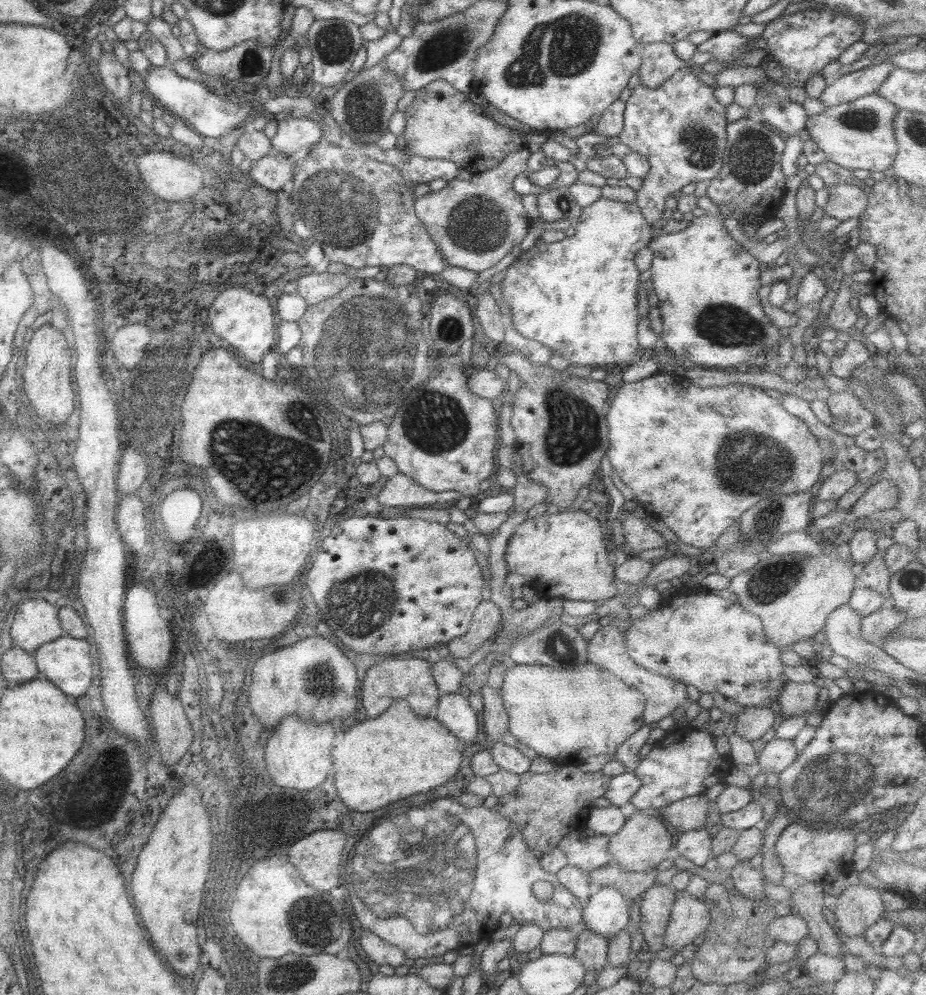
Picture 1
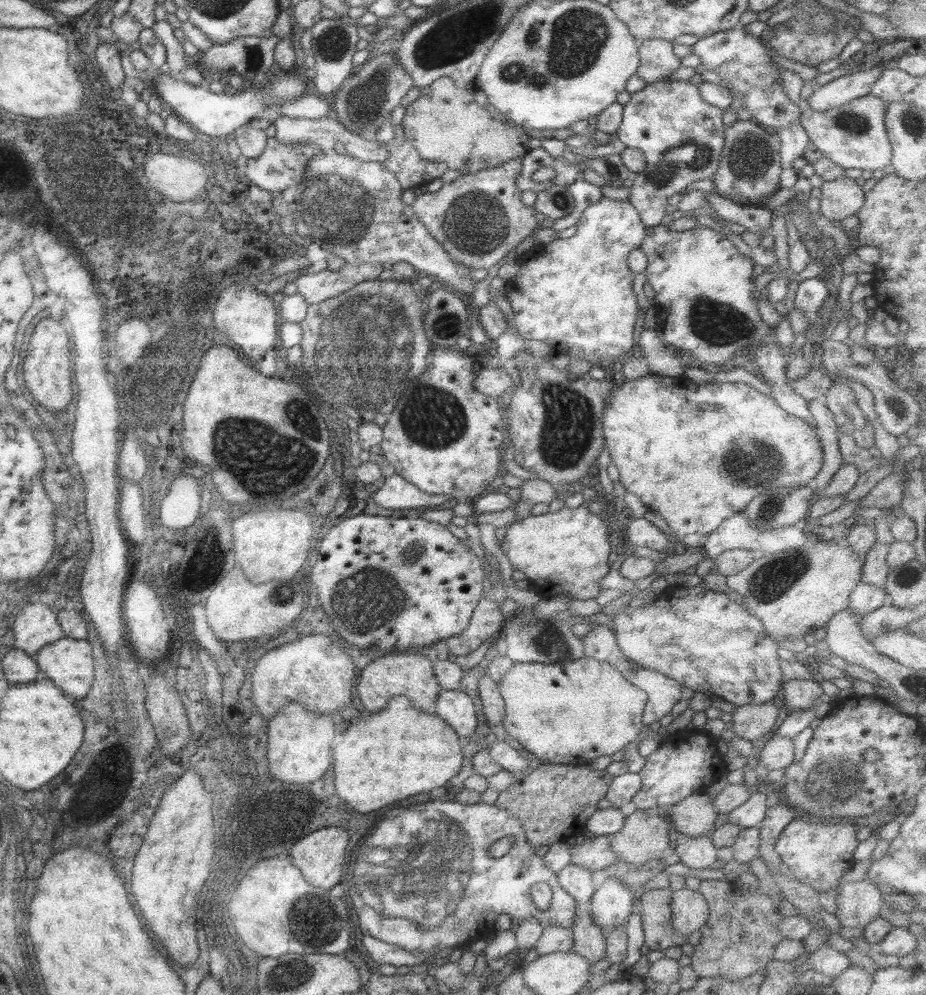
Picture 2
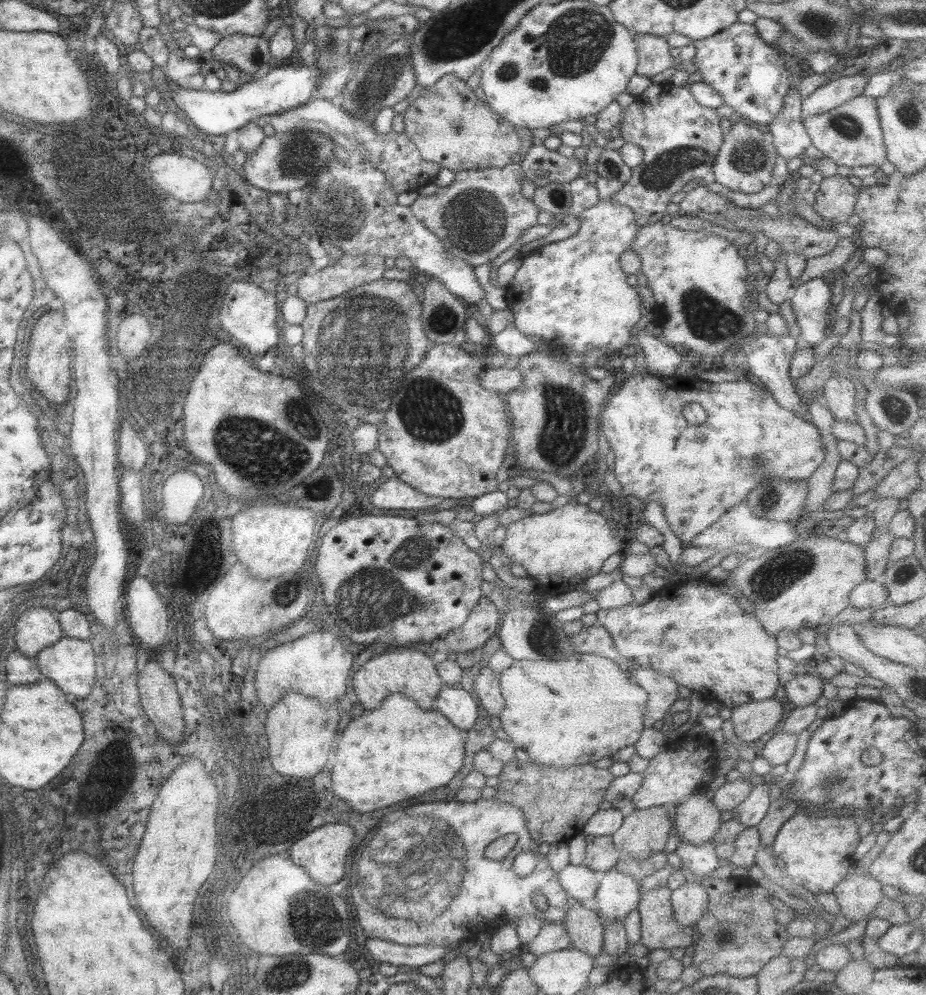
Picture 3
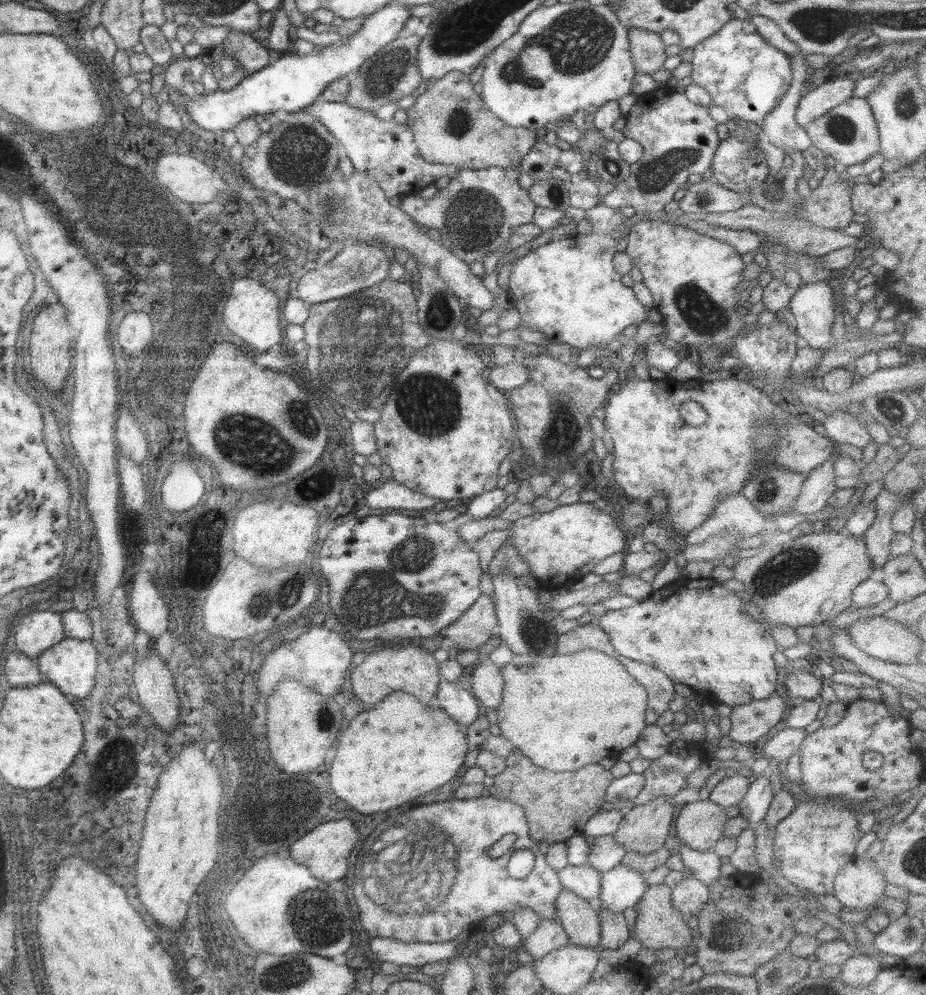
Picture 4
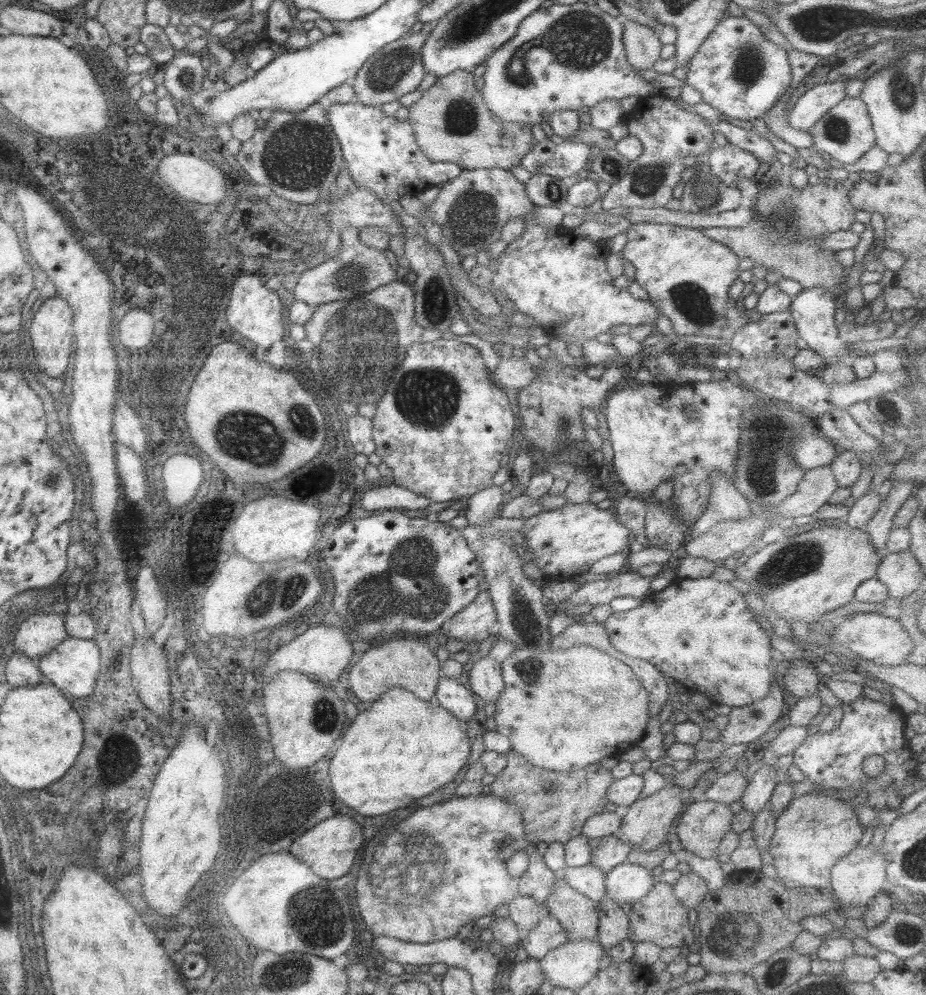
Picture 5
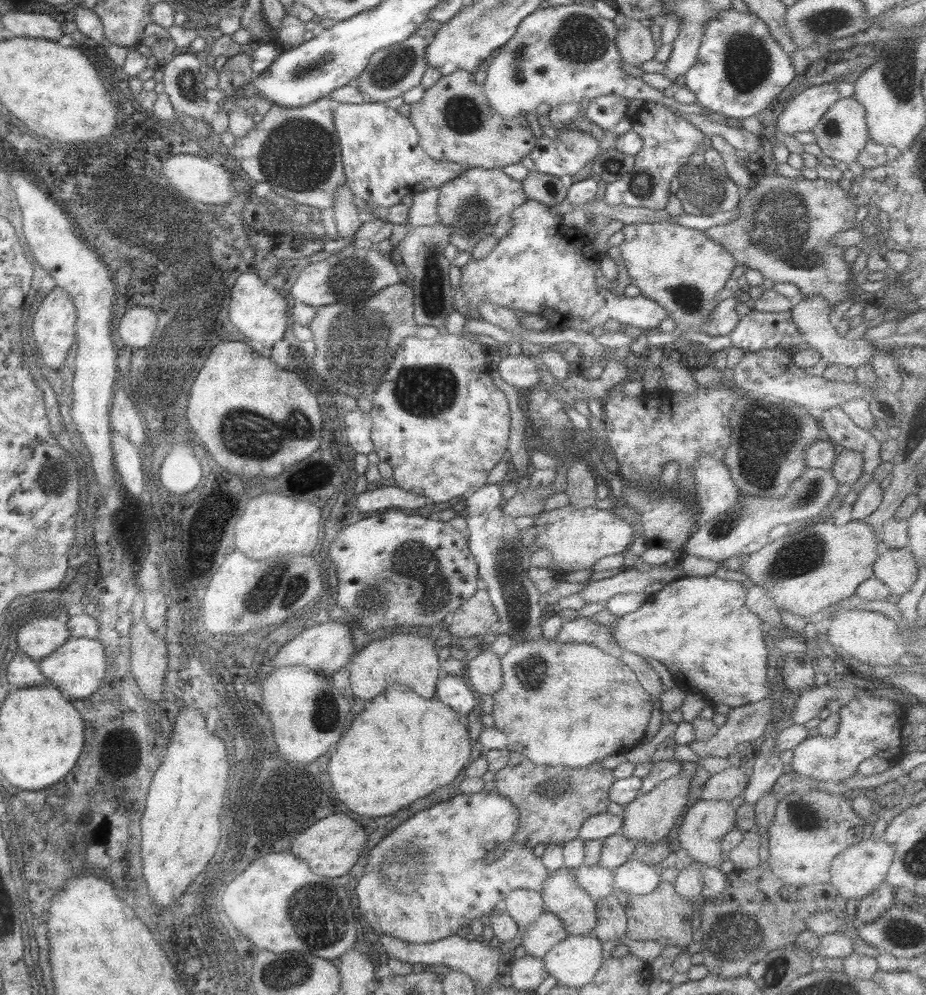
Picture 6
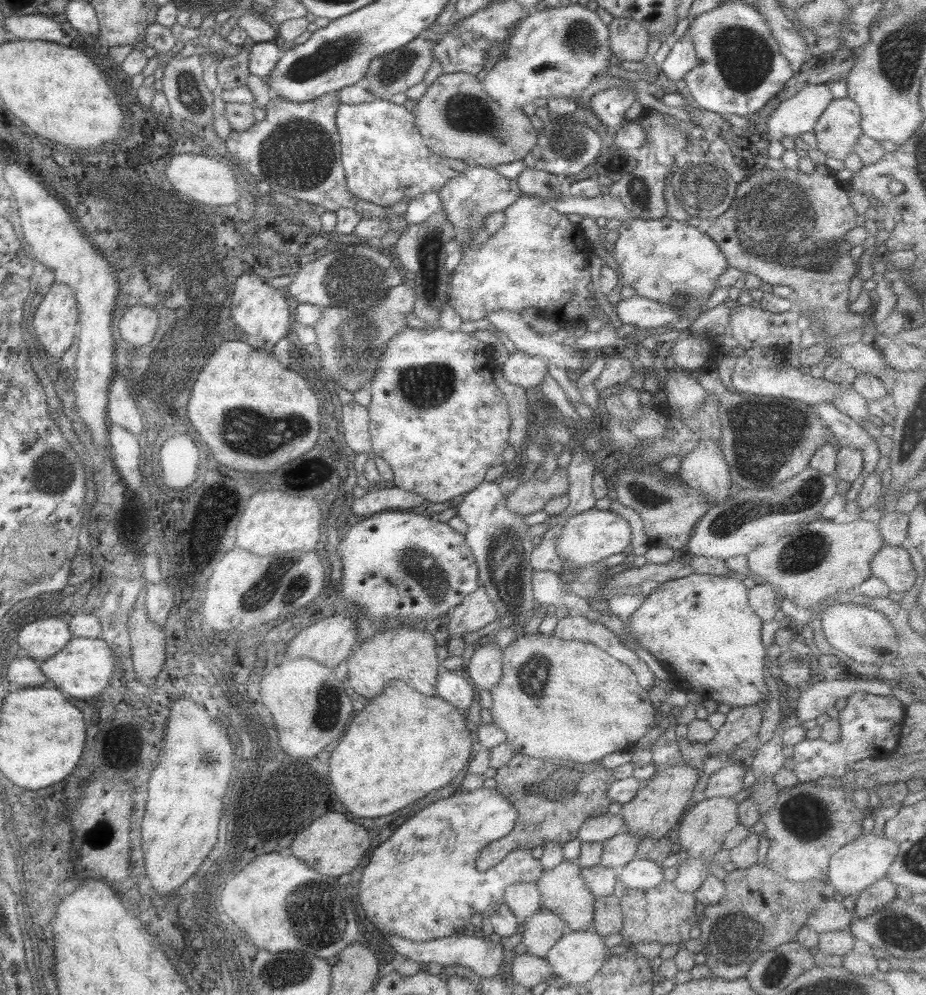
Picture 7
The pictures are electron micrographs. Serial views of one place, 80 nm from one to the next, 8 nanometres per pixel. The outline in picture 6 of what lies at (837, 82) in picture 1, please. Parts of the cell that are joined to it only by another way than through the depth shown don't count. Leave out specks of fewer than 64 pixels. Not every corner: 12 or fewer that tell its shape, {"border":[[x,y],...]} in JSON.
{"border":[[830,82],[802,90],[779,111],[773,133],[809,132],[839,99]]}

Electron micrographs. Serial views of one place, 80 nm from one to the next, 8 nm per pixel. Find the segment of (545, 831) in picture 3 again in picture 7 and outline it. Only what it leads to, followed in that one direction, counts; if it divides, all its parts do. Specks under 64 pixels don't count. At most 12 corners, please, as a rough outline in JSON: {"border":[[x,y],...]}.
{"border":[[514,754],[494,789],[518,813],[475,868],[575,839],[607,812],[612,770]]}

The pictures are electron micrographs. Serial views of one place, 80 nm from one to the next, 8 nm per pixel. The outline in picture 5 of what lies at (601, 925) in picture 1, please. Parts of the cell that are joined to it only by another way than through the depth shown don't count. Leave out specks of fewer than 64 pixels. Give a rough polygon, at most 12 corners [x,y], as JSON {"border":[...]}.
{"border":[[623,861],[605,873],[604,896],[627,908],[655,882]]}

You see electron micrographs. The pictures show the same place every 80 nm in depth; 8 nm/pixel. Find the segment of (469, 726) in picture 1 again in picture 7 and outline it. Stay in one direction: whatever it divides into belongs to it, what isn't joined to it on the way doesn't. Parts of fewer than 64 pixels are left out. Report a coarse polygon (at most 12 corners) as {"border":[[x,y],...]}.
{"border":[[440,668],[436,696],[465,713],[473,700],[463,673]]}

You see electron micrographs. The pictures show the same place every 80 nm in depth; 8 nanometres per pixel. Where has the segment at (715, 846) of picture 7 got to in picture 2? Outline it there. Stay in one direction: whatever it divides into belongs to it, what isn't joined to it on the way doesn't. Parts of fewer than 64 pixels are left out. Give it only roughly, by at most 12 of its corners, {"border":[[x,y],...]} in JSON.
{"border":[[693,793],[665,816],[680,837],[709,834],[711,796]]}

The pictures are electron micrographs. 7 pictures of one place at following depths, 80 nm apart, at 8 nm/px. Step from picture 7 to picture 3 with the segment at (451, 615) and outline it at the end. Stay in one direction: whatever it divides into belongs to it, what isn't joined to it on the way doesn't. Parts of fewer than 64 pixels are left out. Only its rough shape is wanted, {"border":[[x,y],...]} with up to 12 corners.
{"border":[[482,596],[442,642],[448,652],[482,647],[501,612]]}

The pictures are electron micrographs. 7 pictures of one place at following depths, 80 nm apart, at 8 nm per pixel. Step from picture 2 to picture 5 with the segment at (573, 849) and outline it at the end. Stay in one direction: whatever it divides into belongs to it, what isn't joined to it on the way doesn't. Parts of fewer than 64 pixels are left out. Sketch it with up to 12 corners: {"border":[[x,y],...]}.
{"border":[[612,834],[597,839],[588,863],[606,873],[631,849]]}

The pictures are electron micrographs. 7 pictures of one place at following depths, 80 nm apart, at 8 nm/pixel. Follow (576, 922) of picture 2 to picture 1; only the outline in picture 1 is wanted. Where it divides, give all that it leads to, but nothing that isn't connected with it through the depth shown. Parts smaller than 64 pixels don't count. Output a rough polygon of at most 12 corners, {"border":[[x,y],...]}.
{"border":[[587,929],[572,955],[586,973],[607,967],[607,939]]}

